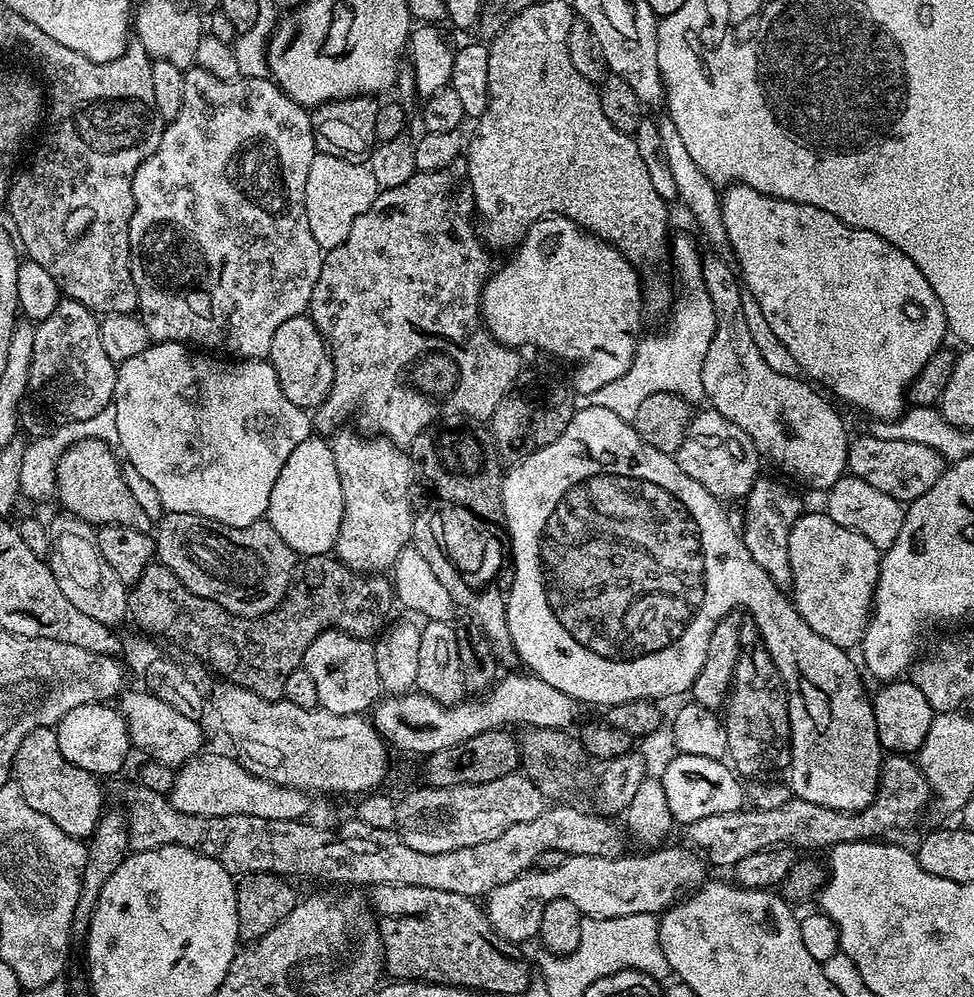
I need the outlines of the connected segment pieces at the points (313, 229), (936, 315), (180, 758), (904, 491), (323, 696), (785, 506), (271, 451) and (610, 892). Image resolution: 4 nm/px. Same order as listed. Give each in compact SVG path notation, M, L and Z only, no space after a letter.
M328 150L317 151L314 162L310 162L310 174L306 174L304 205L310 234L314 234L314 242L318 242L321 250L337 248L346 242L354 218L372 206L377 191L374 174L367 163Z
M738 183L727 185L719 199L726 234L729 235L733 250L740 260L739 275L746 287L753 292L759 305L762 306L766 320L770 322L770 327L778 336L779 341L786 346L786 349L798 362L803 375L811 378L817 385L825 384L838 399L845 400L846 403L853 404L854 407L861 408L864 412L869 412L876 420L896 419L901 412L905 411L906 397L912 380L922 370L923 364L945 343L944 336L949 335L942 302L938 298L938 294L934 294L930 282L926 282L922 270L918 270L918 266L914 266L914 262L910 262L910 258L906 258L906 254L902 250L898 250L898 246L886 242L886 238L882 238L870 230L850 226L846 222L834 218L834 214L826 214L826 210L818 210L818 206L806 206L798 202L779 200L773 196L762 194L750 186Z
M125 690L120 693L118 703L120 703L118 705L120 717L126 722L128 737L132 739L132 748L141 753L144 751L148 755L145 757L175 770L181 764L201 755L200 747L204 744L204 732L200 729L202 726L200 720L191 720L178 714L174 706L162 702L147 690L141 692Z
M864 434L848 445L847 471L853 476L862 478L862 482L882 490L882 494L890 494L890 498L901 502L911 502L922 498L938 478L942 478L946 461L938 450L930 446L922 446L922 442L898 442L874 438Z
M335 630L323 632L310 642L302 667L314 678L319 707L328 712L358 716L367 713L381 699L376 645L372 640L360 640Z
M757 478L754 486L749 490L746 497L748 504L748 525L742 531L742 544L748 551L748 558L752 560L755 567L764 576L769 576L776 584L788 586L792 583L792 571L790 570L790 530L794 526L796 519L802 515L800 500L784 484L779 484L776 480L764 480Z
M173 340L163 342L153 342L149 344L146 350L142 350L142 354L134 354L134 358L126 358L119 361L116 370L116 395L114 397L116 405L116 426L117 426L117 441L119 451L124 451L123 459L126 461L127 467L138 470L138 474L142 474L142 478L146 478L146 482L150 482L150 486L154 486L154 490L158 490L158 498L162 498L165 509L170 512L189 512L190 514L198 514L202 518L210 518L214 522L222 522L226 526L234 526L241 528L242 526L250 526L254 521L261 519L268 511L268 503L270 502L270 490L274 490L274 482L278 482L278 474L282 474L282 466L286 466L286 458L290 458L290 453L293 452L294 446L298 446L298 442L306 442L308 436L313 435L314 428L308 421L308 416L304 413L305 409L301 405L290 402L290 398L286 398L286 394L282 394L282 386L278 386L278 374L274 374L272 365L267 359L263 360L242 360L239 358L217 358L212 354L205 354L200 350L193 350L187 344L176 344Z
M669 846L647 851L650 853L638 858L630 858L628 854L569 855L554 869L529 870L514 878L514 882L506 882L487 893L487 918L499 936L521 942L539 933L542 910L558 898L574 902L581 917L590 919L616 919L646 913L661 915L681 897L680 892L698 888L705 881L708 870L703 857L693 849Z

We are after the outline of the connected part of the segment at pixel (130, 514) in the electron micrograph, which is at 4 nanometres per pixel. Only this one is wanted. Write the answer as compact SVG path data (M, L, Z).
M77 440L69 443L59 453L55 463L55 491L60 494L60 504L72 516L95 526L117 524L134 530L148 532L154 521L146 518L142 506L130 494L124 468L117 453L101 440Z

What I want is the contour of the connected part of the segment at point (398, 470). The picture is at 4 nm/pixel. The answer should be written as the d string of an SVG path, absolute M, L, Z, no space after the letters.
M339 431L331 443L344 499L342 526L338 530L334 555L351 572L384 574L409 547L412 538L414 511L408 501L408 487L412 484L412 476L414 480L414 468L397 445L383 438L363 440L344 431Z

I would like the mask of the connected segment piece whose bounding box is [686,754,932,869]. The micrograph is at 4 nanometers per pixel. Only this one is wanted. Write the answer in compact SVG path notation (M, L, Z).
M888 754L883 757L883 764L880 767L876 796L868 806L859 812L840 812L838 809L831 809L828 806L815 805L814 802L790 798L784 805L774 809L760 809L752 806L738 812L710 814L710 818L702 818L698 822L687 825L686 832L688 832L689 838L697 844L692 843L703 853L709 865L717 864L720 868L731 869L739 860L746 858L746 854L754 854L758 850L767 848L791 846L796 850L801 850L800 848L831 850L835 844L883 837L883 832L888 832L891 828L904 828L907 824L914 823L919 818L920 811L927 806L928 800L930 804L931 796L932 787L928 785L928 780L919 763L911 755Z

